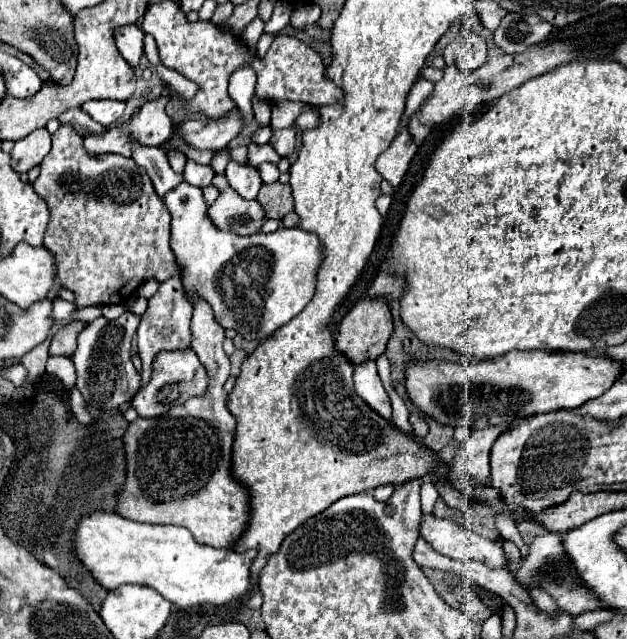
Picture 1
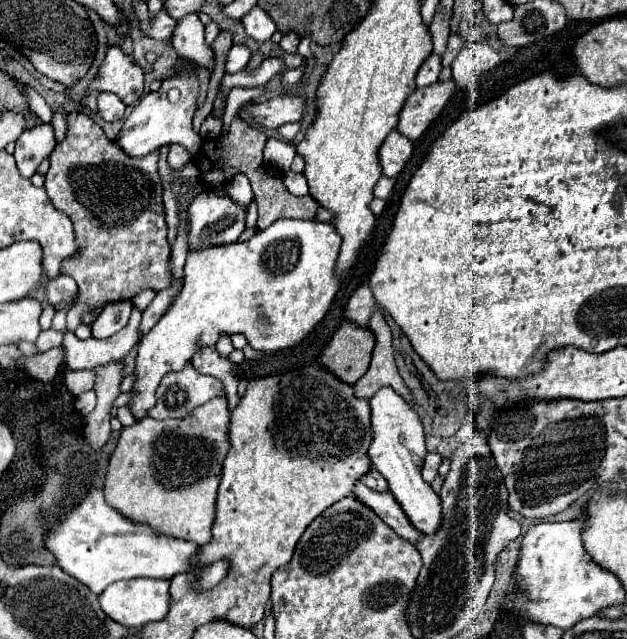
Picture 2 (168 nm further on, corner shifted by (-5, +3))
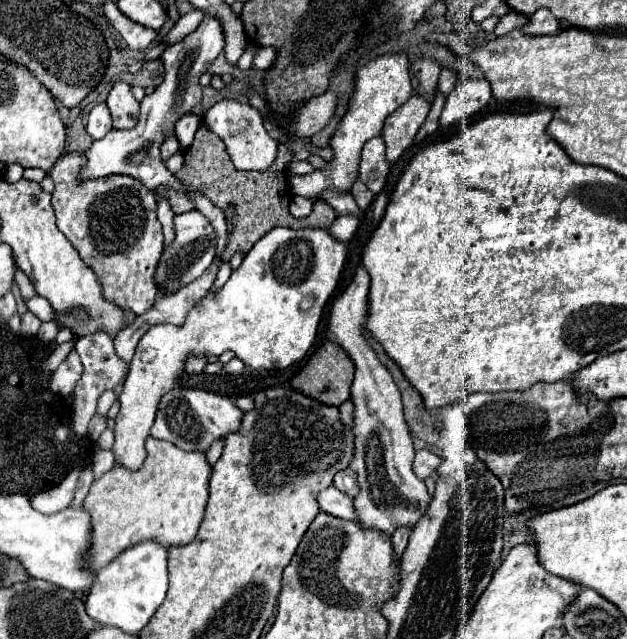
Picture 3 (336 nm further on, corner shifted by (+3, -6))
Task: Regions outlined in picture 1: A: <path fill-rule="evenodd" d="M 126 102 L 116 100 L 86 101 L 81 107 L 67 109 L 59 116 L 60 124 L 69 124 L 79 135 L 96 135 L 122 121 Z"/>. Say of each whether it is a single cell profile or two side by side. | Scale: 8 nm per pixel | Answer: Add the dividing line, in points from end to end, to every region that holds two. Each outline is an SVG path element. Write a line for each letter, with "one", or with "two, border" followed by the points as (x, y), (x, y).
A: two, border (80, 107), (93, 118), (106, 128)

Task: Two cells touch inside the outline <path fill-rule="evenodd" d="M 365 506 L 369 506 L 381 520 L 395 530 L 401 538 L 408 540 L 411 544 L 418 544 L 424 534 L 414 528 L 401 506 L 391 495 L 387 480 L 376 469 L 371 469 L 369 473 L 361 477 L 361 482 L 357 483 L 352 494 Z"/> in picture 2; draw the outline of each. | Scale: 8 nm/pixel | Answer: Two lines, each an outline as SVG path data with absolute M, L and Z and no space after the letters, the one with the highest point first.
M371 469L369 473L361 477L361 483L371 488L371 490L376 490L377 492L382 493L389 491L387 480L385 480L385 477L376 469Z
M357 483L352 494L365 506L369 506L375 514L381 517L381 520L395 530L395 533L401 538L408 540L411 544L418 544L424 534L420 533L417 528L414 528L401 506L391 495L391 492L377 492L365 486L365 484Z

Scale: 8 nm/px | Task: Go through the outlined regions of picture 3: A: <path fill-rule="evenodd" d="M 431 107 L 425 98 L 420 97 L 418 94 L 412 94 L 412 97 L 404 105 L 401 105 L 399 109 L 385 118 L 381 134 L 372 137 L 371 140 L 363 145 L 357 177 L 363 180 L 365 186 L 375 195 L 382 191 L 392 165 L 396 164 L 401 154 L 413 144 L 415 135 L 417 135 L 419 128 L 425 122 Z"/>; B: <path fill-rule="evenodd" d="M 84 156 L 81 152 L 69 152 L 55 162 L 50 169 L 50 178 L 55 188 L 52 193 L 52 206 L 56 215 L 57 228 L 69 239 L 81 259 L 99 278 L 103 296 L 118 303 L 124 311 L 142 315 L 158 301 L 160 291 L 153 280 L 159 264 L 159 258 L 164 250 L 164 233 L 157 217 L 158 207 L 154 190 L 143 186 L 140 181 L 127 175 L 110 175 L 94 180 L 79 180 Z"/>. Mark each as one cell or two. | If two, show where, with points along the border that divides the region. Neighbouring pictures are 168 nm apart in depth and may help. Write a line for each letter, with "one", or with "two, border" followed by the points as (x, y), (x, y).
A: two, border (380, 135), (385, 146), (384, 157), (391, 165)
B: one

